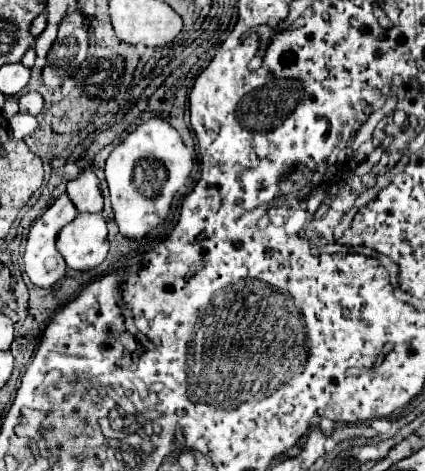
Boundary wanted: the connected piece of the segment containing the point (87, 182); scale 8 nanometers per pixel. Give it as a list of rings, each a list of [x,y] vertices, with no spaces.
[[[84,171],[80,177],[68,181],[68,197],[80,213],[100,213],[104,205],[100,181],[94,171]]]

